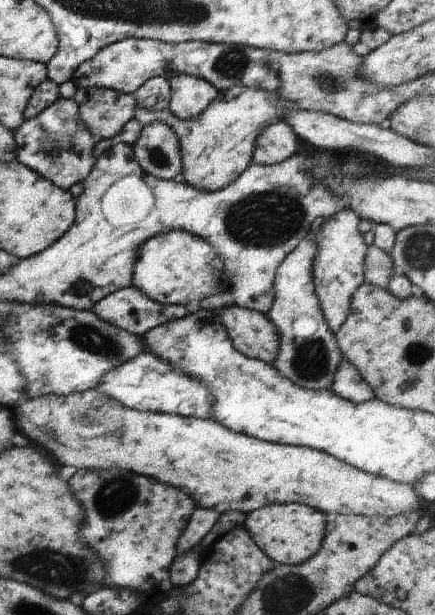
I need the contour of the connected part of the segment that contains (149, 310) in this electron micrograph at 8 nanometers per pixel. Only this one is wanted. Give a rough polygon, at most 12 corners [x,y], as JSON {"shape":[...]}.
{"shape":[[132,286],[91,310],[140,336],[190,313],[180,304],[152,301]]}

